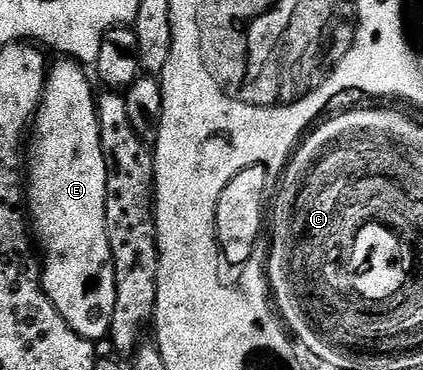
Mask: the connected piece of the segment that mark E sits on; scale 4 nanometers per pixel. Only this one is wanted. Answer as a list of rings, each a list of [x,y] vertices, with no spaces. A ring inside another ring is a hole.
[[[70,58],[56,61],[46,73],[43,94],[33,117],[35,133],[31,136],[27,176],[25,172],[25,204],[31,207],[29,224],[34,239],[36,236],[47,251],[41,275],[44,296],[77,335],[98,342],[109,332],[106,323],[99,324],[99,275],[109,264],[103,227],[107,167],[99,145],[99,115],[96,99],[91,98],[88,73],[83,73],[79,69],[82,67]]]

